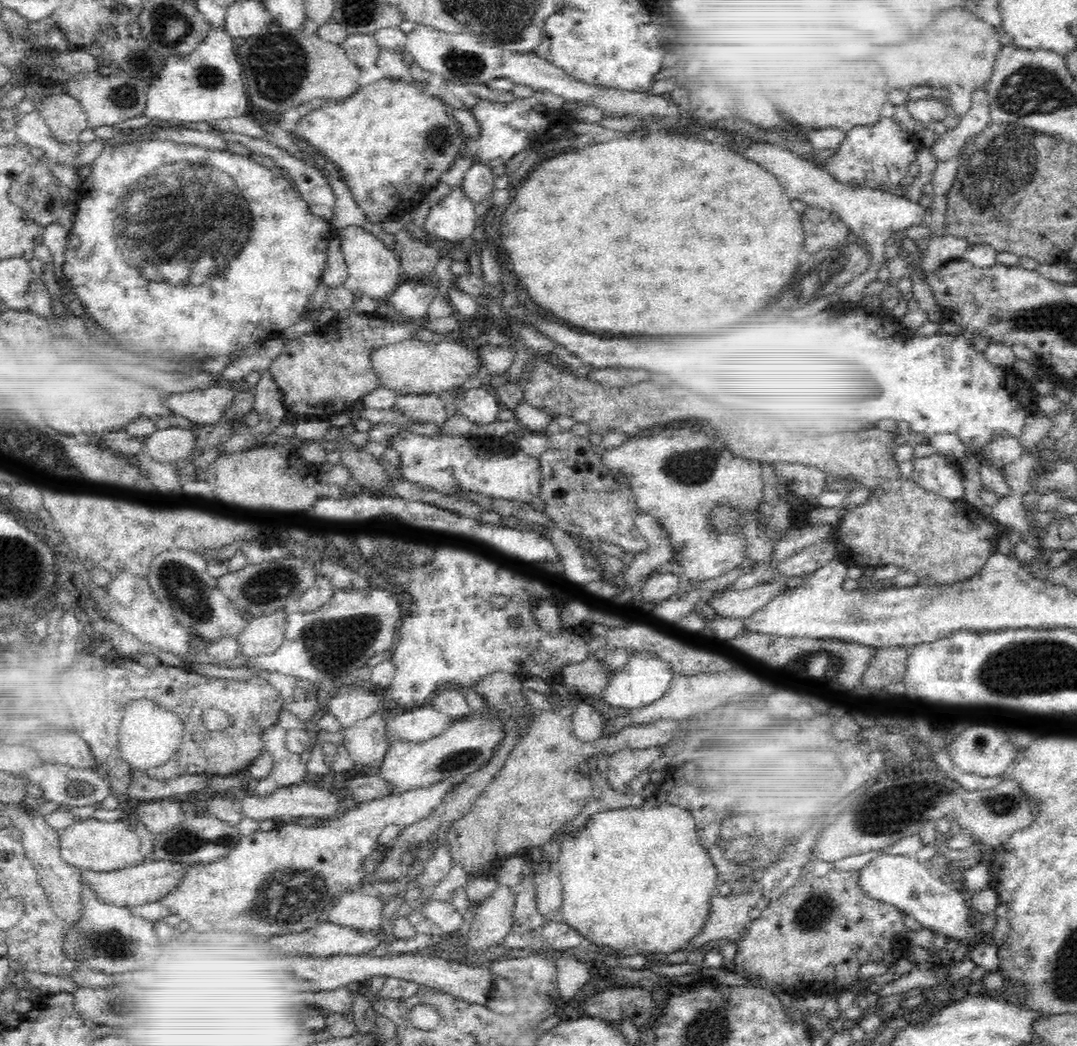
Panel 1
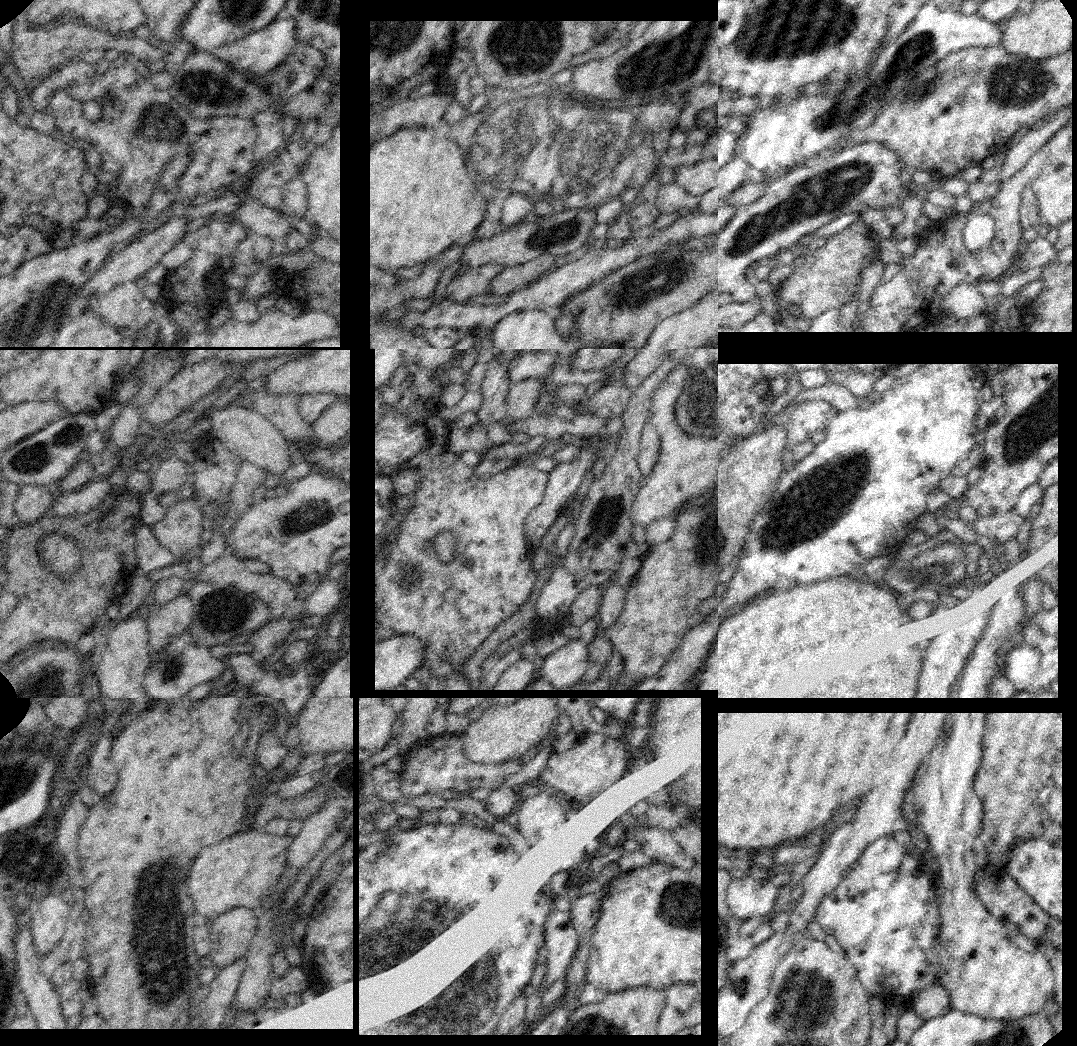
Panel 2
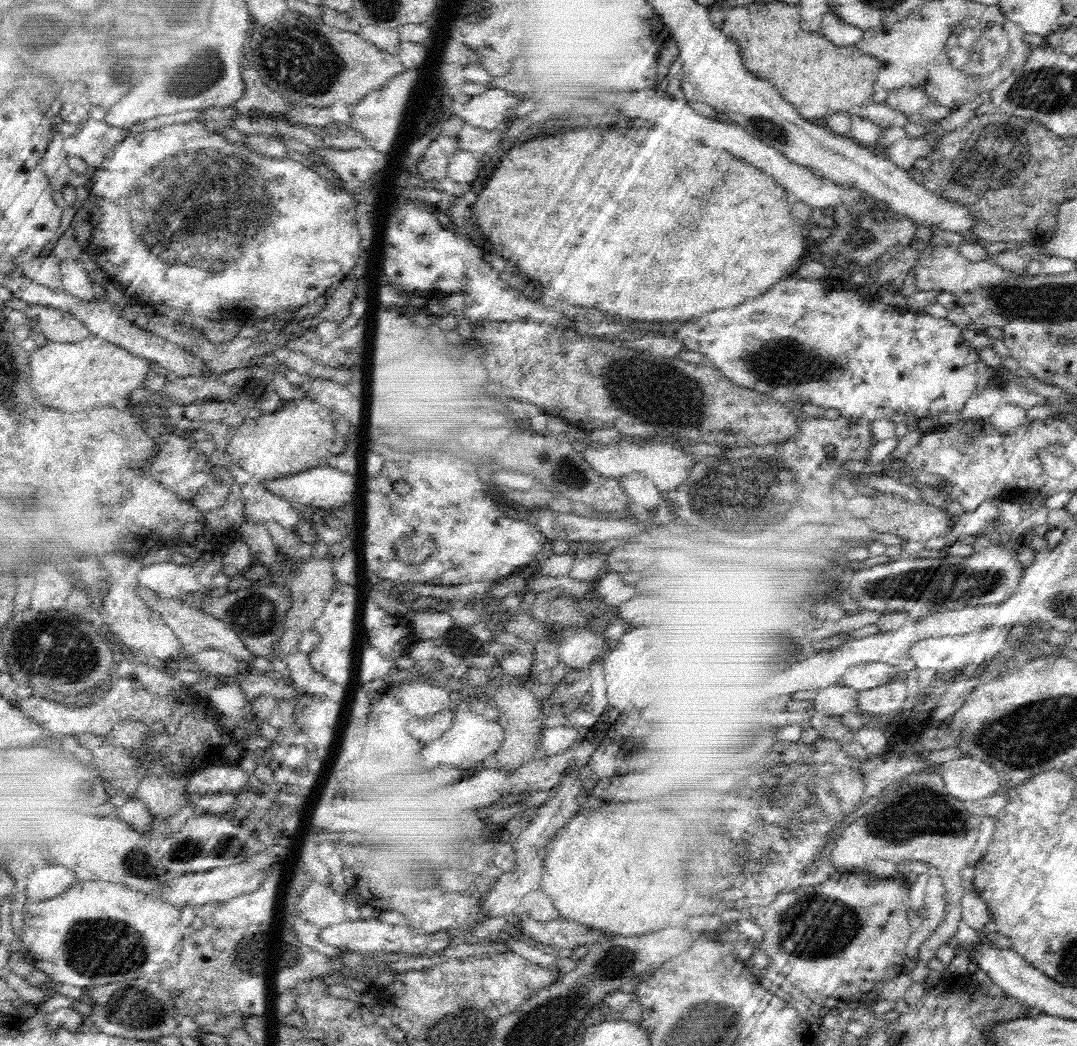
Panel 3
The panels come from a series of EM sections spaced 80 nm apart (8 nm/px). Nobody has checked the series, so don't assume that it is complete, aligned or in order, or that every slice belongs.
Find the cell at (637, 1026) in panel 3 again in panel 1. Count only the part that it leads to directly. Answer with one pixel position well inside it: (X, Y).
(579, 1045)

